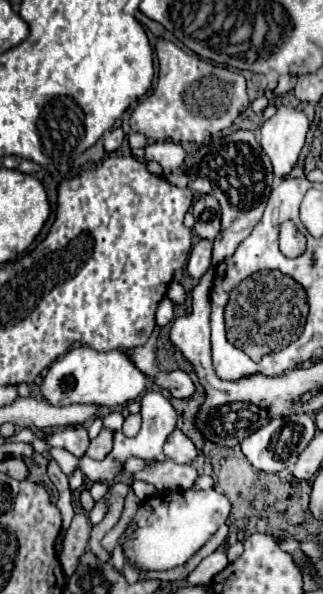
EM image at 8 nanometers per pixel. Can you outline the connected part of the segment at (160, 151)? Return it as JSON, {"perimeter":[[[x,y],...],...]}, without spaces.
{"perimeter":[[[154,142],[146,146],[146,160],[156,160],[164,170],[174,170],[180,168],[184,158],[186,158],[186,150],[180,144],[174,142]]]}

